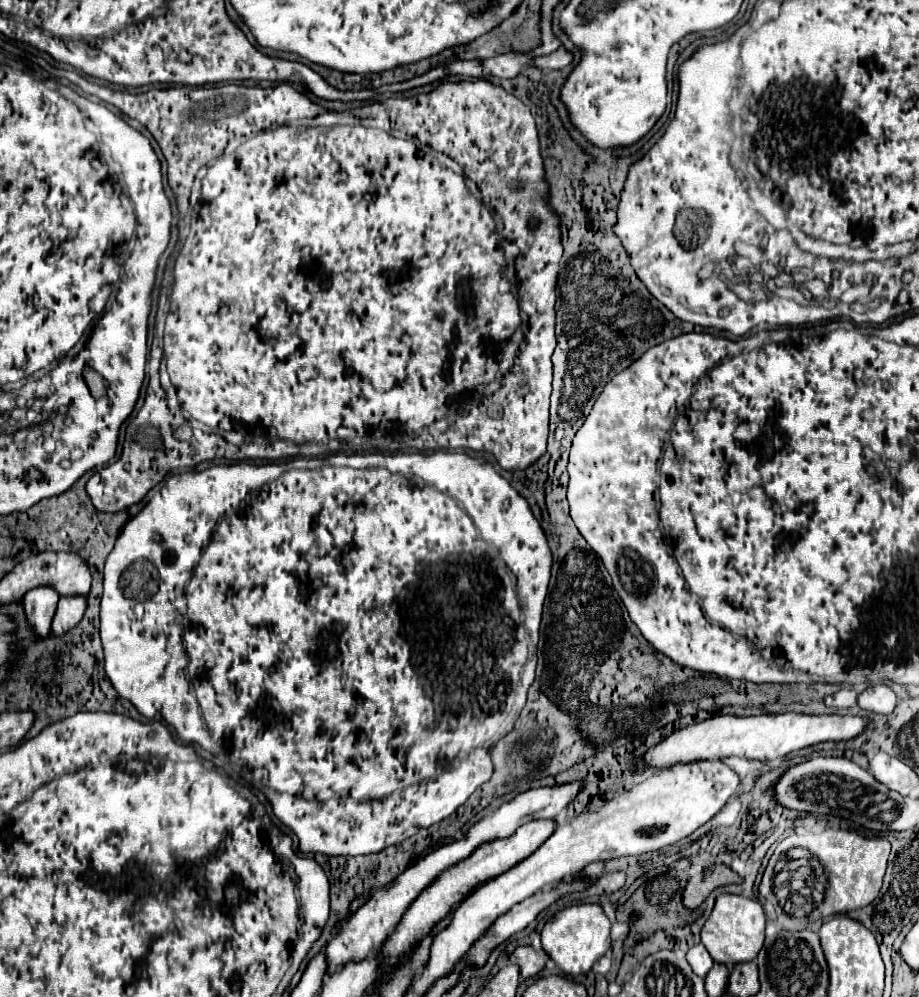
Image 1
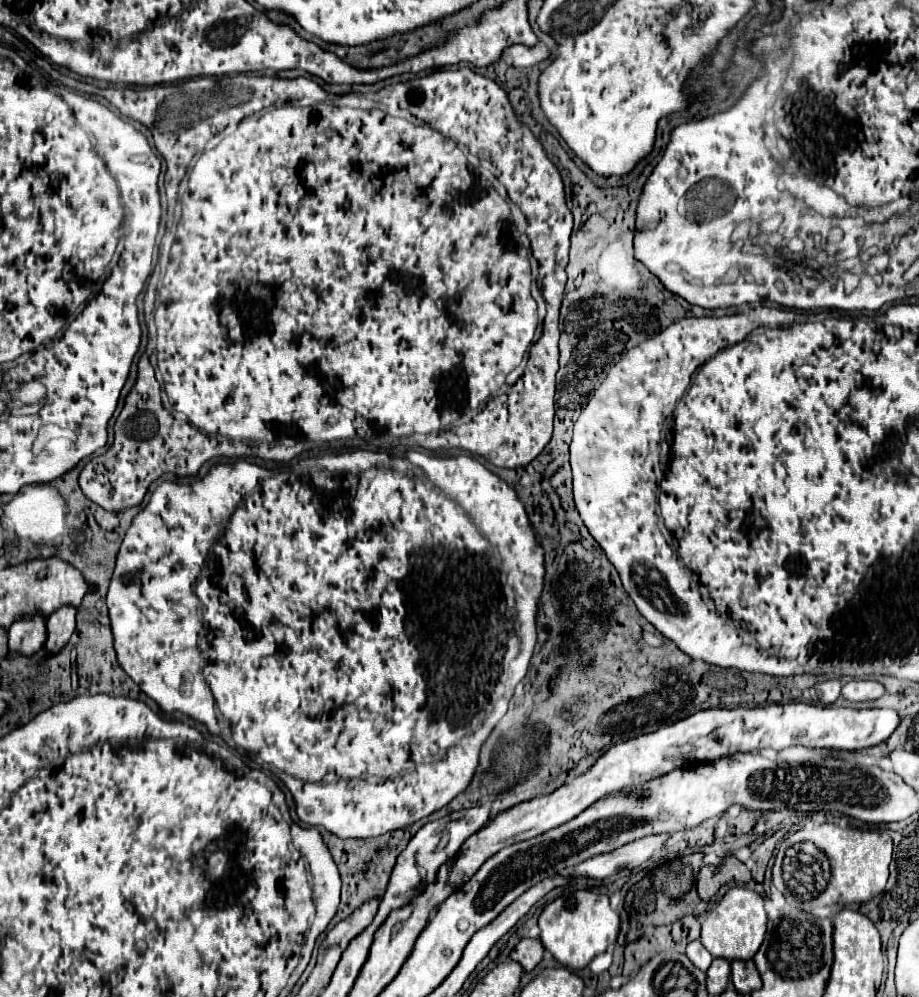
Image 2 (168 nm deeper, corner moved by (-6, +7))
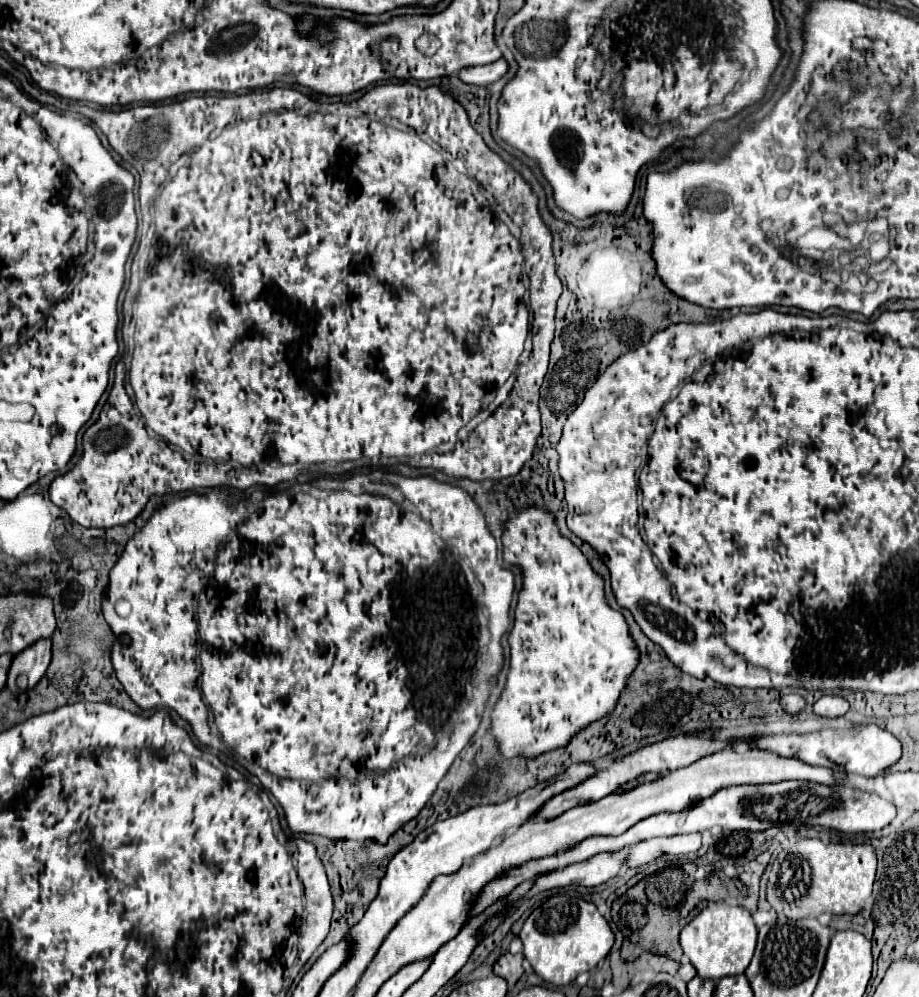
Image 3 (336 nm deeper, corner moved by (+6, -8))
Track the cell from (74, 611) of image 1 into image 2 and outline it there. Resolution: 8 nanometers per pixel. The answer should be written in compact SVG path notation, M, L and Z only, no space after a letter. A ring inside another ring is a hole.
M61 607L47 619L47 639L45 639L45 651L47 655L55 655L65 647L69 637L75 631L75 607Z

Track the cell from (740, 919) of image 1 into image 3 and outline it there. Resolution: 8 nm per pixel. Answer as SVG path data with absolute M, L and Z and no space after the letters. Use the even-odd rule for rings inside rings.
M725 901L709 902L707 908L681 930L679 942L683 954L691 960L701 978L721 980L725 976L737 976L745 972L755 951L757 928L749 910L731 906Z

